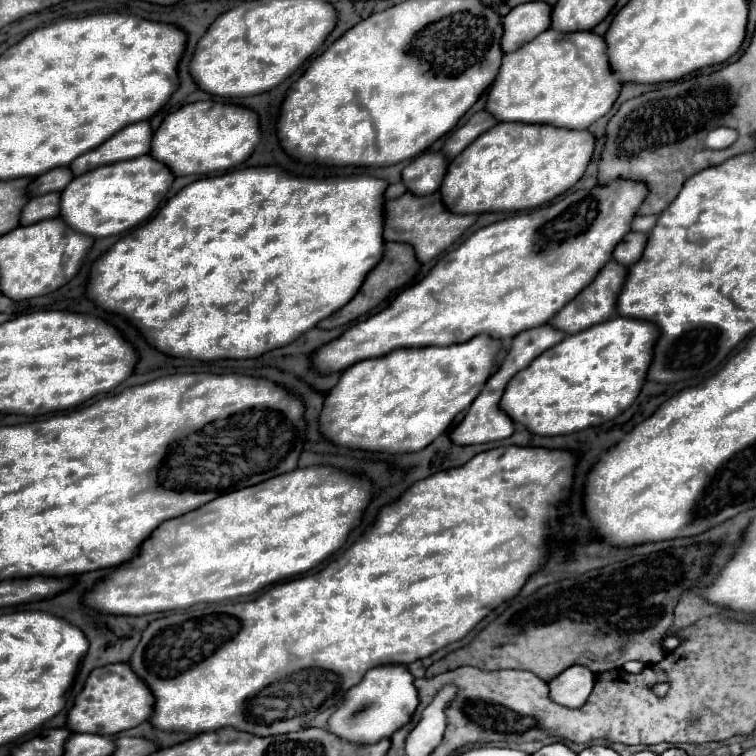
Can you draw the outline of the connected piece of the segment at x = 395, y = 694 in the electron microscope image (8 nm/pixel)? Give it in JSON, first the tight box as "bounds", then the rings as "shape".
{"bounds":[328,664,418,744],"shape":[[[382,664],[366,672],[364,680],[356,684],[344,698],[344,704],[330,716],[328,730],[340,738],[356,744],[374,744],[382,738],[390,738],[402,728],[410,714],[418,706],[418,692],[414,688],[414,676],[406,664]]]}

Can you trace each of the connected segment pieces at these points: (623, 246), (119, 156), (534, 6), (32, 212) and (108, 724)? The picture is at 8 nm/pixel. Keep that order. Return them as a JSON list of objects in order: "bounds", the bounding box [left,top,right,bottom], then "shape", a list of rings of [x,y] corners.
[{"bounds":[612,232,646,266],"shape":[[[628,232],[618,242],[618,246],[614,248],[612,258],[616,258],[620,264],[632,266],[642,256],[644,246],[646,246],[646,234],[642,234],[642,232]]]},{"bounds":[70,122,152,176],"shape":[[[148,122],[130,124],[116,132],[110,140],[106,140],[106,144],[78,156],[78,160],[70,164],[70,170],[74,172],[74,176],[80,176],[102,164],[114,164],[118,160],[132,160],[134,156],[144,156],[146,152],[150,152],[150,140],[152,130]]]},{"bounds":[502,2,550,52],"shape":[[[526,2],[512,8],[504,20],[502,32],[502,52],[514,52],[528,44],[550,24],[550,6],[546,2]]]},{"bounds":[20,192,60,224],"shape":[[[52,192],[52,194],[44,194],[38,198],[32,198],[20,214],[20,224],[36,224],[38,220],[46,220],[46,218],[54,218],[60,212],[60,194]]]},{"bounds":[68,662,154,736],"shape":[[[128,662],[108,664],[90,672],[86,688],[76,696],[76,704],[68,714],[68,728],[72,732],[90,732],[114,736],[122,730],[130,730],[150,720],[154,708],[154,694],[148,684],[134,674]]]}]

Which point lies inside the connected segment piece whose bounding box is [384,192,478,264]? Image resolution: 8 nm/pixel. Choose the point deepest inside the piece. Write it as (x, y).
(421, 221)

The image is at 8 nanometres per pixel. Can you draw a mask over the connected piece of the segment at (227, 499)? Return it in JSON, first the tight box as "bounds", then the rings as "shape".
{"bounds":[84,466,368,616],"shape":[[[330,466],[296,468],[294,472],[274,476],[262,484],[228,492],[186,516],[178,516],[178,520],[166,520],[166,524],[162,524],[146,544],[142,544],[142,552],[138,552],[134,560],[114,568],[84,594],[84,604],[100,614],[144,616],[182,610],[200,602],[222,602],[254,594],[270,584],[308,572],[340,550],[350,530],[360,524],[368,502],[368,480],[344,474]]]}

